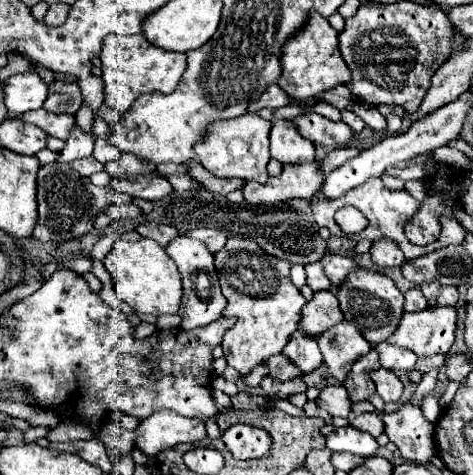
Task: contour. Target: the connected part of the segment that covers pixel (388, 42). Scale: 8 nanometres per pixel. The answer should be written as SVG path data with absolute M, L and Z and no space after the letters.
M374 1L362 3L358 13L346 19L346 29L340 33L340 51L346 65L352 71L352 83L346 87L362 103L380 105L380 103L398 103L408 113L414 113L426 91L432 85L432 75L452 53L452 23L436 5L418 5L412 1L398 1L392 5L380 5Z

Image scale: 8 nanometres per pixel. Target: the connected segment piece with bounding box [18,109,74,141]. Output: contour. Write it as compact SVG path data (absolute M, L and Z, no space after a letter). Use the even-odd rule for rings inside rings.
M34 109L28 113L22 113L18 119L22 119L24 123L32 123L36 127L40 127L42 131L46 131L52 137L58 137L62 141L68 139L68 133L74 125L74 117L68 115L56 115L56 113L48 113L44 109Z

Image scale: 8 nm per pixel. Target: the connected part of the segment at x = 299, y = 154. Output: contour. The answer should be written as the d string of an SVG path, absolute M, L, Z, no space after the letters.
M274 119L270 129L270 153L280 163L306 163L314 161L314 145L304 139L288 119Z

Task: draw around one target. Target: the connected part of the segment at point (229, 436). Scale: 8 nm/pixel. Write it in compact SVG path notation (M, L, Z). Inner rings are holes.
M236 423L234 431L224 431L222 439L236 459L264 457L272 447L272 439L262 429L244 423Z

